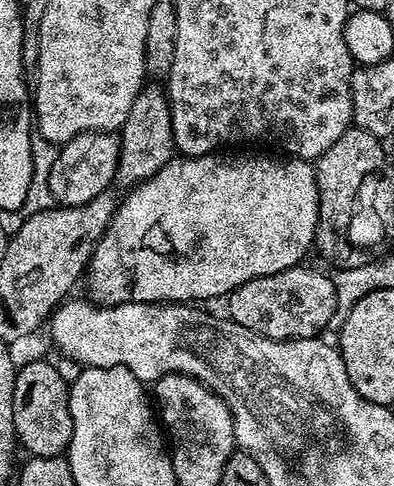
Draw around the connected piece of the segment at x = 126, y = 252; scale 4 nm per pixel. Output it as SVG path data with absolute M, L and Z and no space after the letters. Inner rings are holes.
M232 150L227 154L213 154L210 156L184 156L183 158L174 158L172 161L164 166L158 174L152 176L150 179L145 180L143 183L136 185L131 189L122 199L112 220L109 222L102 238L99 240L98 246L95 247L95 252L91 256L86 269L84 278L84 286L87 286L87 295L93 303L99 304L101 307L108 307L110 305L128 304L128 303L159 303L159 302L200 302L196 300L212 300L215 296L227 297L238 286L242 286L246 282L250 282L254 278L262 278L266 274L278 274L287 268L297 267L301 263L300 260L308 251L313 251L314 243L316 241L316 227L320 221L320 203L318 202L318 186L316 185L316 169L309 161L298 160L295 158L285 158L280 156L255 156L255 151L252 150Z

